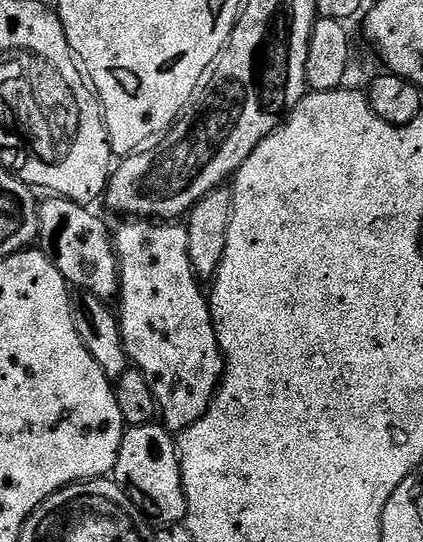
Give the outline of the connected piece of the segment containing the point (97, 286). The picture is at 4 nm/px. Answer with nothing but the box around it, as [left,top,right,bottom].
[39,195,121,302]

